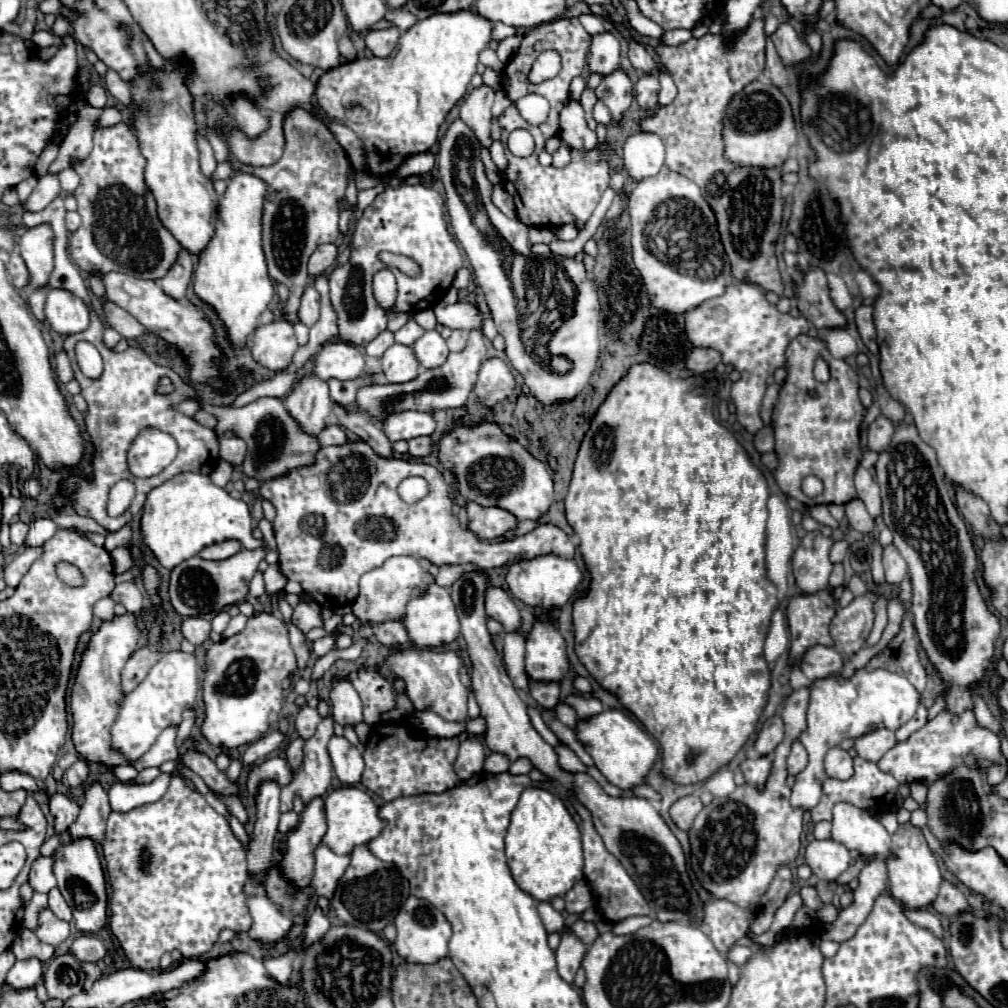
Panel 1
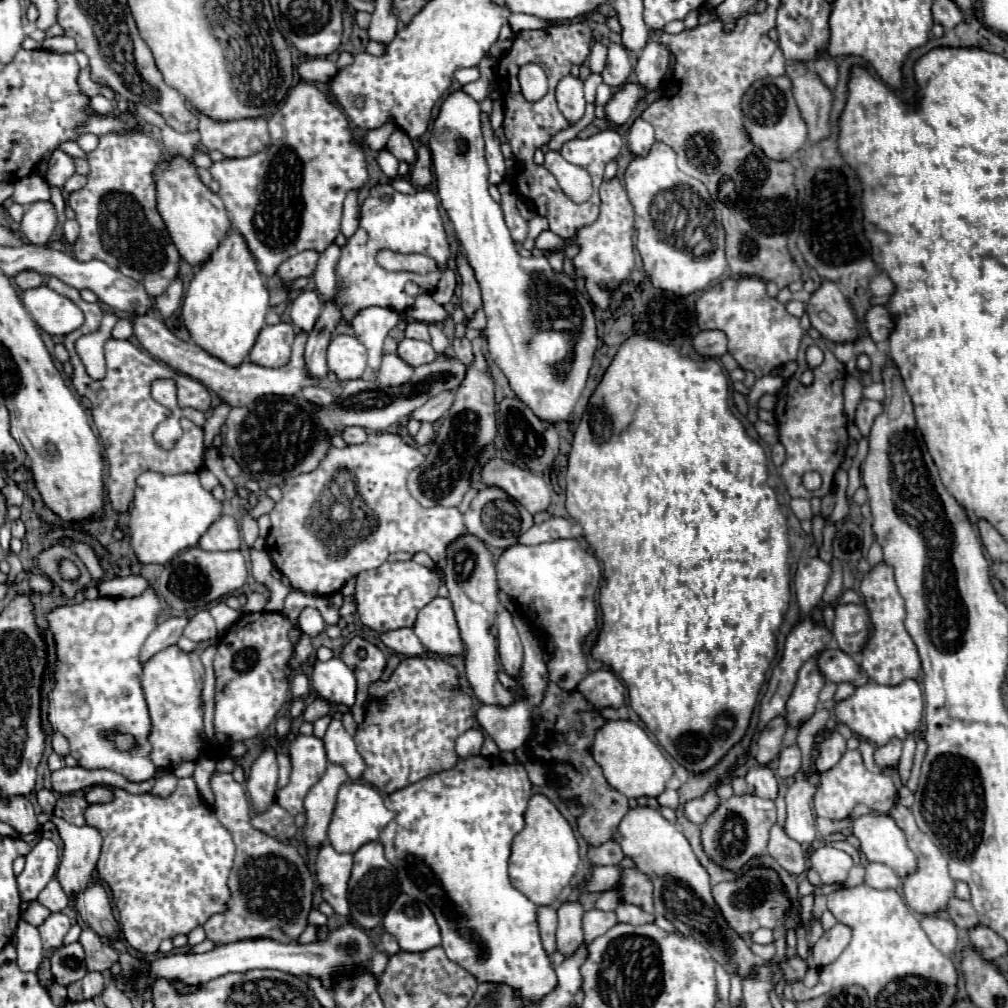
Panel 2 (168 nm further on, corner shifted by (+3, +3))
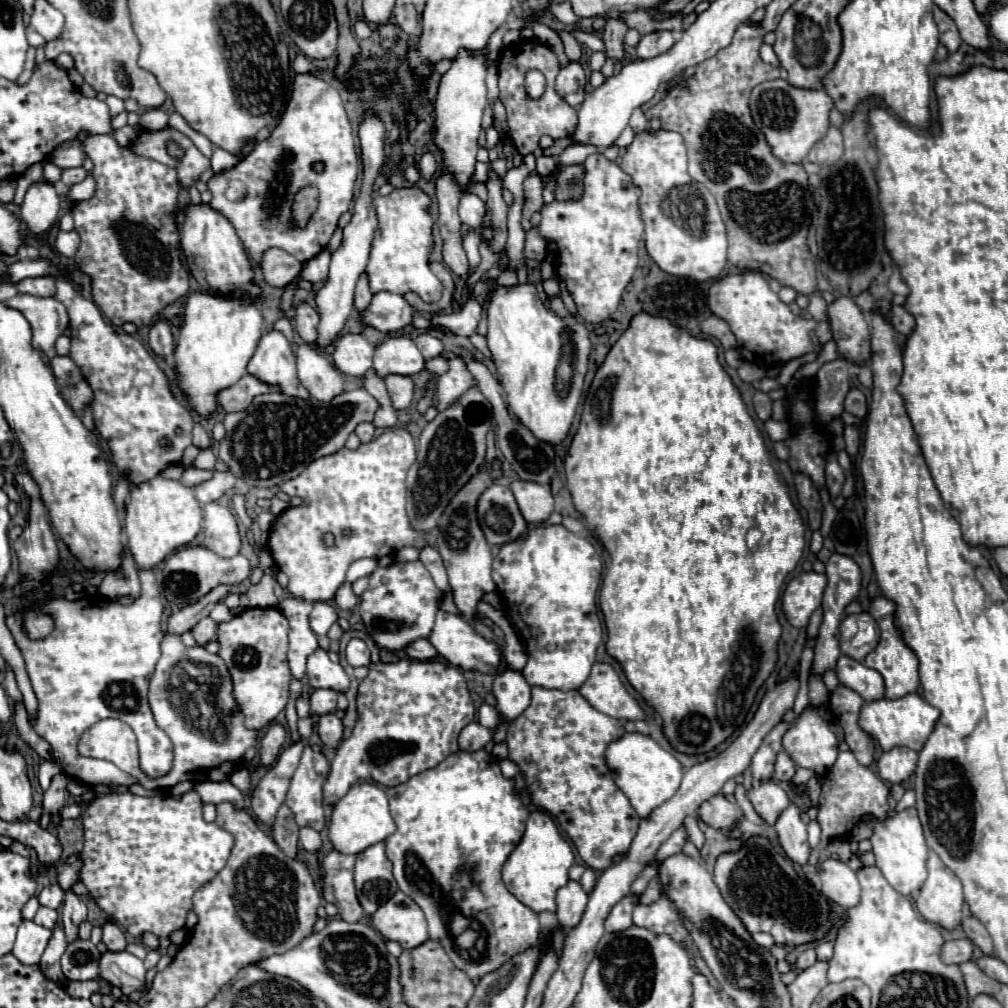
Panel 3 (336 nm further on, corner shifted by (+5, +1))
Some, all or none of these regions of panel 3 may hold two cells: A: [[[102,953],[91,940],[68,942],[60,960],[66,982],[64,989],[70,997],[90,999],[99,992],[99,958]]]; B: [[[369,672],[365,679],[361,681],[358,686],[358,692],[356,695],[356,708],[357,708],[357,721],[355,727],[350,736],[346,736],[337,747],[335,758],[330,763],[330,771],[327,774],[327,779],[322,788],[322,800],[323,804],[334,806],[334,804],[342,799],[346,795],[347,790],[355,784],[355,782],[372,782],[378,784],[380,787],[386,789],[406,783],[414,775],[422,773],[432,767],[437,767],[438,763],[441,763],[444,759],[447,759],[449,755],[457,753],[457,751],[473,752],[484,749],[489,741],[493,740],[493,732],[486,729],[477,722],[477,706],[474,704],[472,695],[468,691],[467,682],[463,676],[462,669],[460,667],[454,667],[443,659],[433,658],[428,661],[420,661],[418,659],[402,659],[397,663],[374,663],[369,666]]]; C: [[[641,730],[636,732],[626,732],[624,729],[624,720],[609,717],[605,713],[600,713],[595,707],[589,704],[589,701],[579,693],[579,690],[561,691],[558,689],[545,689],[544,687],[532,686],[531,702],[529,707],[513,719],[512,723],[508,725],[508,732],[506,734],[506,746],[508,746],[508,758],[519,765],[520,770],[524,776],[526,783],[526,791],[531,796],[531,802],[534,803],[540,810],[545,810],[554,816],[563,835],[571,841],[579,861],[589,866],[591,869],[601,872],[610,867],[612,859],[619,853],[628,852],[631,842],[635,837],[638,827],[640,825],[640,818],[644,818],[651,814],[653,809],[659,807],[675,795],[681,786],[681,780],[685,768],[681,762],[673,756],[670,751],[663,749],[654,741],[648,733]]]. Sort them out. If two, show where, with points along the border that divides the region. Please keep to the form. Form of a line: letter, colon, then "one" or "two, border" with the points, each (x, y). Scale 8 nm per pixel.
A: two, border (97, 979), (81, 980), (66, 980)
B: two, border (476, 719), (470, 722), (458, 734), (457, 746), (460, 749)
C: two, border (625, 731), (606, 747), (604, 756), (612, 781), (626, 796), (630, 806), (639, 818)

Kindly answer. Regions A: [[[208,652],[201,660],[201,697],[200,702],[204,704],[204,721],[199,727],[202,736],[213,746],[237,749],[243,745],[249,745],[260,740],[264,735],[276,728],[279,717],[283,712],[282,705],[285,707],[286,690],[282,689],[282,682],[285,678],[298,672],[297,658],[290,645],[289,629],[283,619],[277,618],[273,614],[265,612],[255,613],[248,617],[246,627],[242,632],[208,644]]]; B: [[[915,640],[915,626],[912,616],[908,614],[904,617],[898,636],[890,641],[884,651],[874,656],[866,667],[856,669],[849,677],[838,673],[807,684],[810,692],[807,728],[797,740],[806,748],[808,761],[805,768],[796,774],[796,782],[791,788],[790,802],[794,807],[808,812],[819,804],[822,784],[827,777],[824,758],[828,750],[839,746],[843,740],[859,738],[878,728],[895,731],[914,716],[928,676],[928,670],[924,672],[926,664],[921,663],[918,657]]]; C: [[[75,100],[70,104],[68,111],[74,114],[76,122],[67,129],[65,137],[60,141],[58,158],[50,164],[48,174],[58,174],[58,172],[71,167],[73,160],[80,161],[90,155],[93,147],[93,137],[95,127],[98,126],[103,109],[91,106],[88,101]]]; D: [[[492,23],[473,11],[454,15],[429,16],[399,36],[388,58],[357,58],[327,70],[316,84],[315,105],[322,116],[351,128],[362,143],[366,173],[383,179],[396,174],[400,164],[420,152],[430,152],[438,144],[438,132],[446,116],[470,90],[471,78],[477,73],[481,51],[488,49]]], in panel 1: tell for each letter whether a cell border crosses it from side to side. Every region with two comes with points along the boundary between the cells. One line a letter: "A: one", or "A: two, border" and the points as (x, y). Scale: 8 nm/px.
A: one
B: two, border (865, 668), (883, 667), (890, 671), (901, 673), (919, 693)
C: one
D: one

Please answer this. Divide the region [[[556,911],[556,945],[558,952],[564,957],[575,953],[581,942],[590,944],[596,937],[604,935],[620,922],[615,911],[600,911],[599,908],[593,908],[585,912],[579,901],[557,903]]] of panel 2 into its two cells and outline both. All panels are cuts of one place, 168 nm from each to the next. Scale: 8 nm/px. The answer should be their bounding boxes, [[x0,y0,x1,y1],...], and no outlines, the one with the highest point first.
[[556,901,585,957],[582,908,619,944]]

